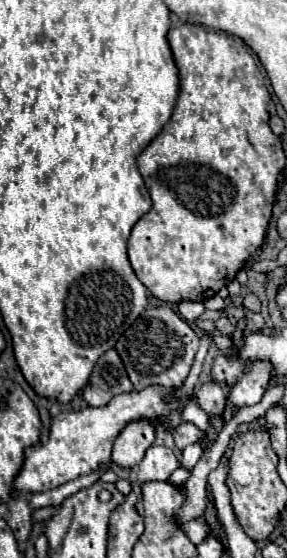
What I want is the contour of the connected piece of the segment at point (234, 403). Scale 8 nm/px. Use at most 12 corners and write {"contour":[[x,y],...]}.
{"contour":[[254,362],[230,390],[224,422],[262,400],[270,364]]}

